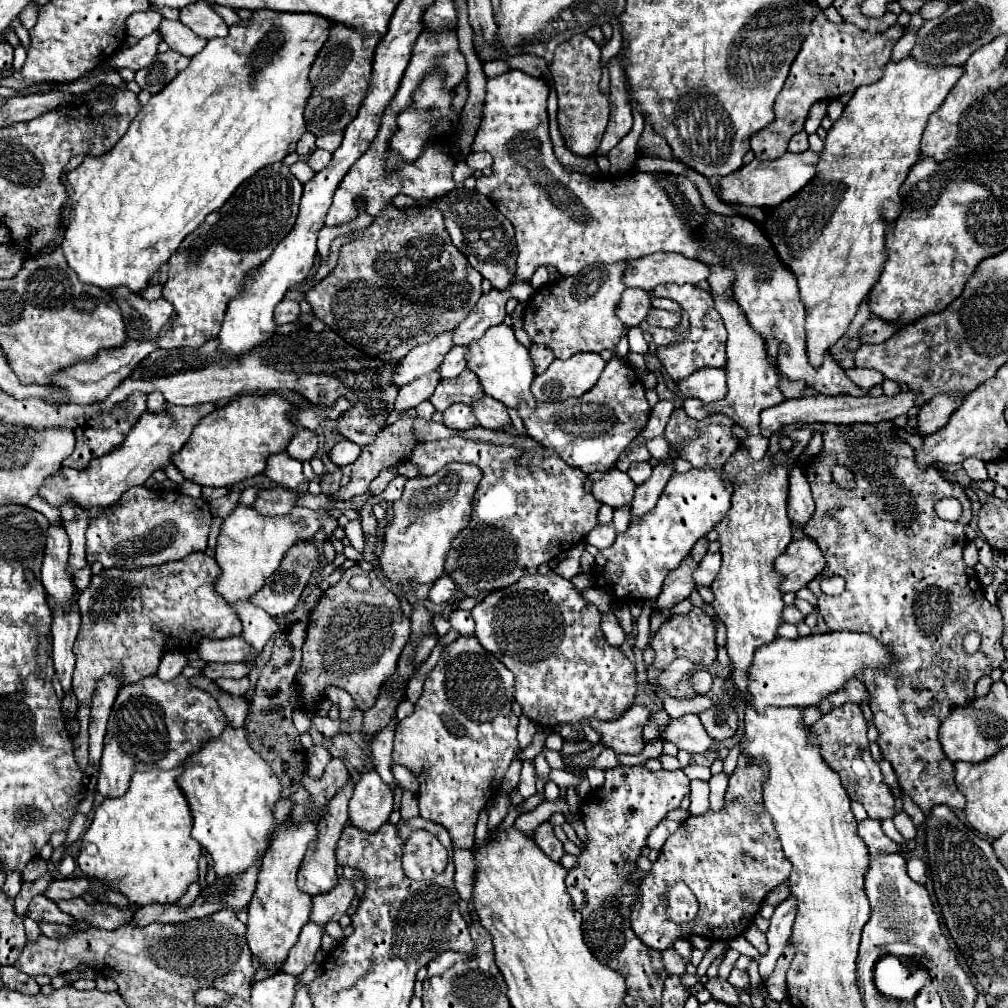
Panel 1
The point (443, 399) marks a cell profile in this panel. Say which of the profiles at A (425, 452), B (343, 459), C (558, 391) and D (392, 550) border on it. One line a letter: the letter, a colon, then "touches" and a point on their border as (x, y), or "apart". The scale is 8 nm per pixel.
A: apart
B: apart
C: apart
D: apart

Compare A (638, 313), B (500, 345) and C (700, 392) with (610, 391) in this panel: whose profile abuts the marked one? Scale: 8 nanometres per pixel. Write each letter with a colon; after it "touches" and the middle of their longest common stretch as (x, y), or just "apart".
A: apart
B: touches (528, 405)
C: apart

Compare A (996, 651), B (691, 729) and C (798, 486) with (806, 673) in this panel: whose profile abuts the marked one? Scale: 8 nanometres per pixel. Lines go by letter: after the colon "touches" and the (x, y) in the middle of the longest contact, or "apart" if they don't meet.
A: touches (874, 638)
B: apart
C: apart

